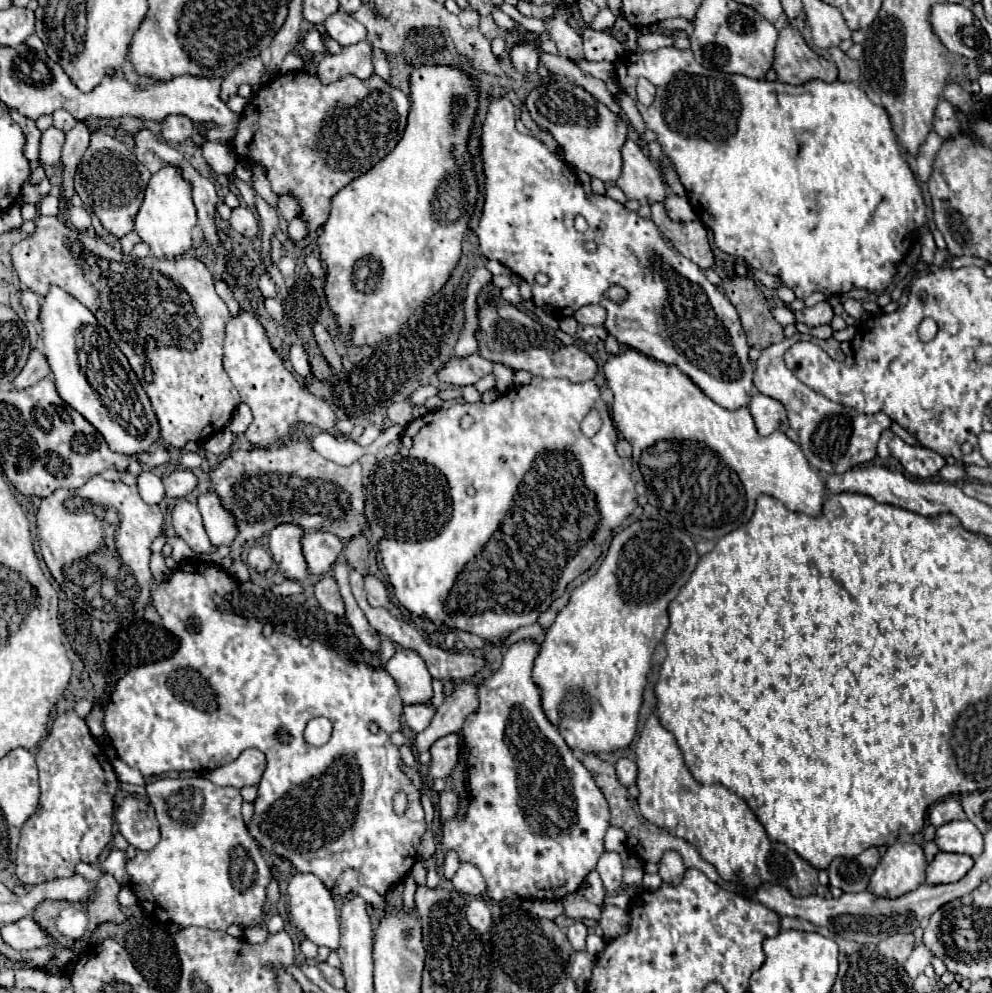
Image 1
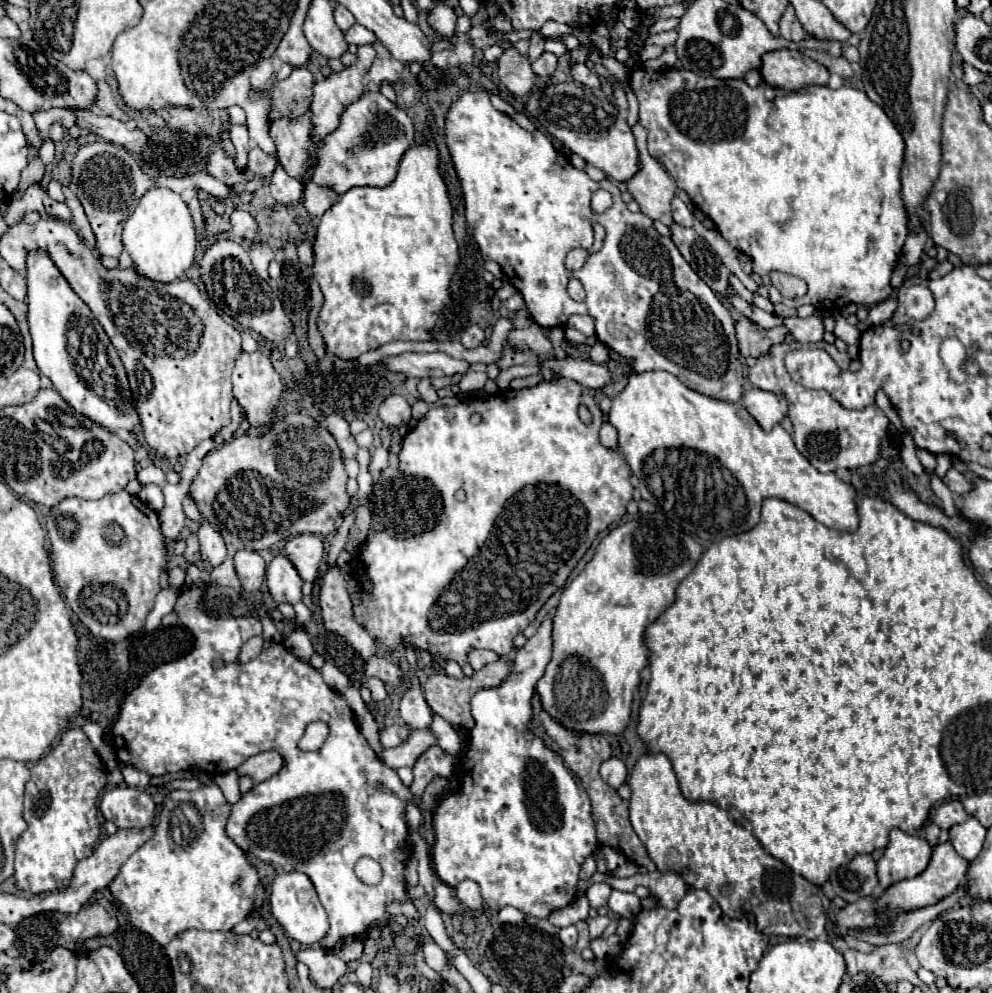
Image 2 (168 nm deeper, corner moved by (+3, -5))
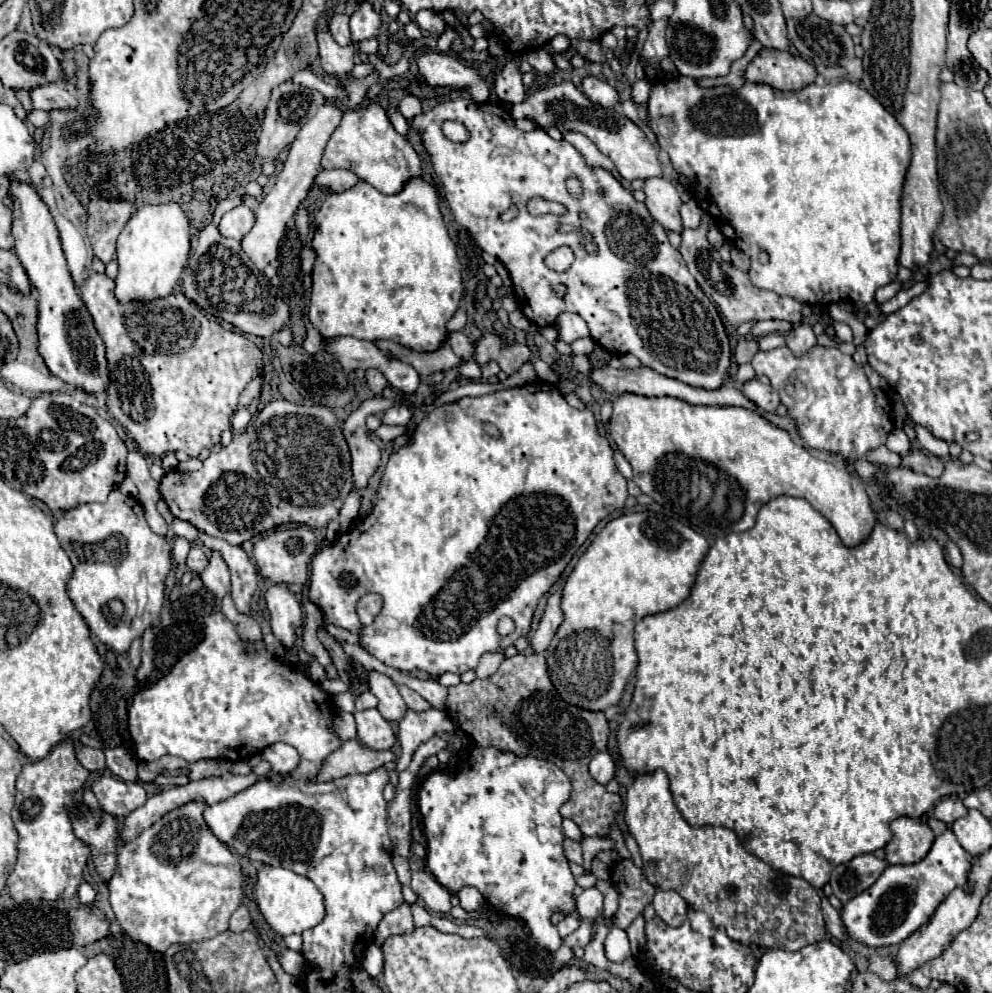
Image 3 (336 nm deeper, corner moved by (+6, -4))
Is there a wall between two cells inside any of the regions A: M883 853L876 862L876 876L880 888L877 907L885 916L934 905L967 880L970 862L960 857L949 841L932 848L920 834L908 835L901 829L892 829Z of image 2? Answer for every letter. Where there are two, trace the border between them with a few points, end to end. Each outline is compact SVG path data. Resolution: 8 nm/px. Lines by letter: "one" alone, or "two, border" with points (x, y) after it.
A: two, border (933, 848), (922, 872), (912, 878), (895, 882), (880, 891)

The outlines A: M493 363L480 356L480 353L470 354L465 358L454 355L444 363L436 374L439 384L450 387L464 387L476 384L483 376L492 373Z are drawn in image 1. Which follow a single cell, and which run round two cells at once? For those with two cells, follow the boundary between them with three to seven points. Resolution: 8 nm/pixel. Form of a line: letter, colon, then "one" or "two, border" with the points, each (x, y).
A: one

